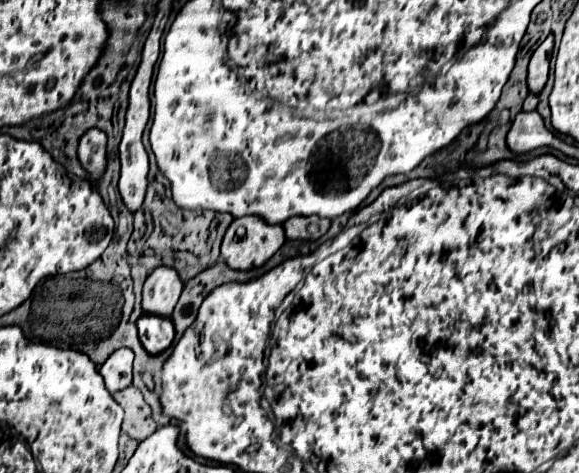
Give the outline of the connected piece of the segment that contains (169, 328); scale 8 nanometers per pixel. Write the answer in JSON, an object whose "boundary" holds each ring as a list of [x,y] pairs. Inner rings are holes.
{"boundary":[[[141,315],[137,319],[139,339],[149,355],[159,355],[173,343],[175,329],[171,319],[163,319],[157,315]]]}

